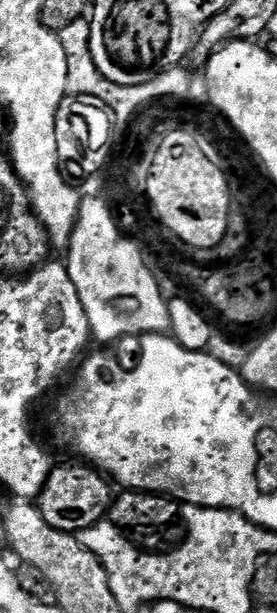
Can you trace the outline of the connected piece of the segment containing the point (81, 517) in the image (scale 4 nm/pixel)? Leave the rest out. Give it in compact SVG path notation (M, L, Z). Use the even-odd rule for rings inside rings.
M84 460L53 465L42 488L38 505L42 516L52 528L67 534L80 534L84 529L105 521L112 506L114 486L95 466Z

